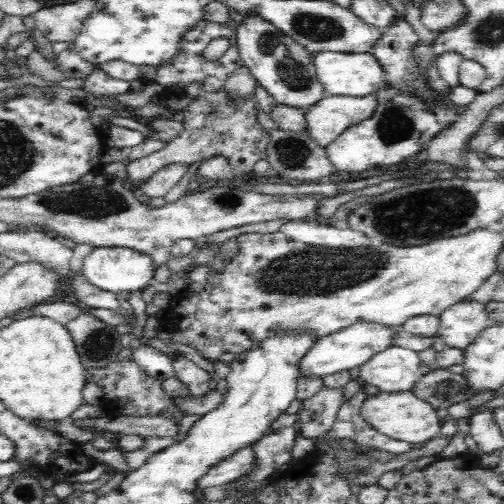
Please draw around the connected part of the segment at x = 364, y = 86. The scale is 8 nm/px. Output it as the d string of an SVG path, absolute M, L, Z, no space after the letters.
M326 51L314 54L315 71L323 84L326 95L366 96L384 87L384 71L377 58L371 53L350 54L349 52Z

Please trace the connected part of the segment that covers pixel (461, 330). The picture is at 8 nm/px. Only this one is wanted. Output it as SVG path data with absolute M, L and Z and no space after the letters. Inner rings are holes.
M465 299L444 309L439 317L439 336L452 348L464 350L490 324L485 304Z

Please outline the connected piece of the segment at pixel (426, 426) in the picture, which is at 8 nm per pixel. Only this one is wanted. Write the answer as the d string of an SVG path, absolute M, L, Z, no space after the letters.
M412 390L397 393L380 393L369 395L360 408L362 416L370 426L384 433L388 438L413 444L429 442L440 435L442 422L436 415L436 409L426 400L418 398Z

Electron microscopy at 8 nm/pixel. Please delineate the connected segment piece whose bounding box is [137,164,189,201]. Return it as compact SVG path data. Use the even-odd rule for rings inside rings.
M169 164L158 169L138 188L138 196L143 200L164 197L187 174L189 167L185 164Z

